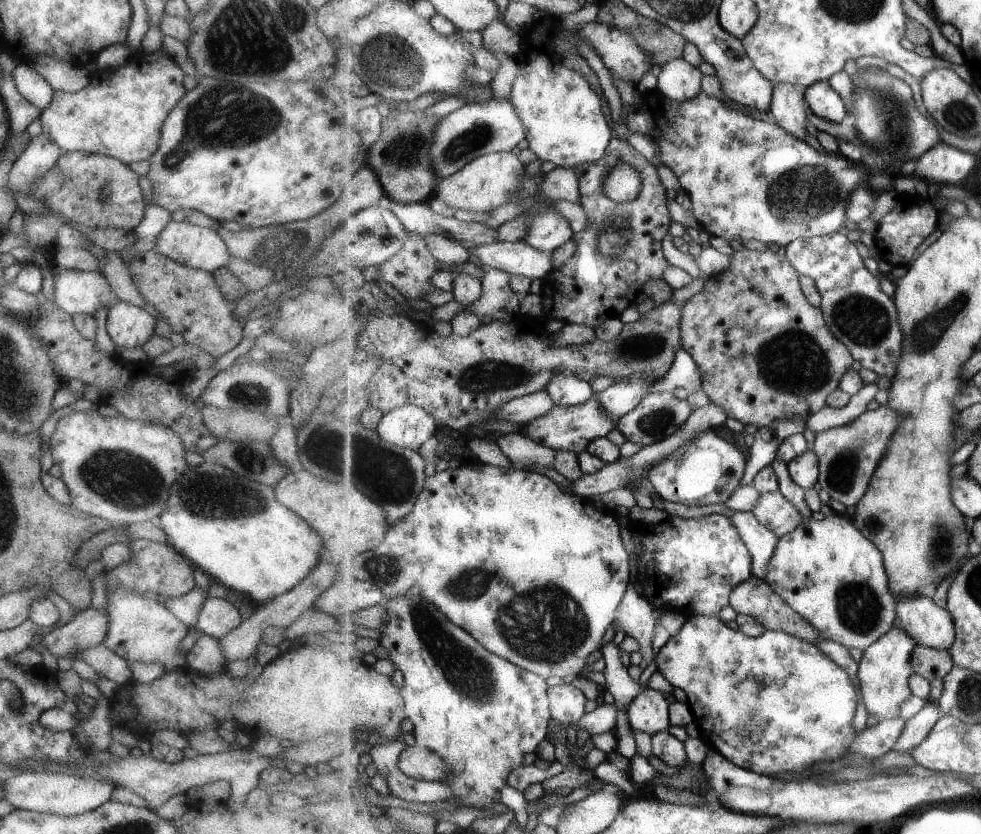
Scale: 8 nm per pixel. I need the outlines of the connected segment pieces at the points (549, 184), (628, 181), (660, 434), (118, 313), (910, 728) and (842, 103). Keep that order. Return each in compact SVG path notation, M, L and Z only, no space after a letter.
M560 166L546 173L539 192L539 199L550 199L554 202L569 200L583 206L581 174L576 169Z
M622 162L610 166L608 169L611 170L605 186L605 191L608 193L608 196L617 203L630 203L638 200L643 189L643 176L641 172L636 170L631 164Z
M670 391L650 392L632 412L619 420L618 429L630 441L642 444L642 446L653 445L664 438L675 435L683 427L683 424L691 418L694 410L695 408L688 400L680 400Z
M118 300L109 308L107 332L115 346L134 348L146 344L154 335L156 319L142 307Z
M930 701L918 716L911 718L894 750L912 754L932 734L943 717L938 702Z
M830 80L820 81L806 89L809 108L822 118L837 123L850 121L847 101L832 85Z

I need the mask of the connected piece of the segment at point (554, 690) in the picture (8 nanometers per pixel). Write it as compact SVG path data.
M570 683L550 687L551 711L554 719L565 725L577 723L589 711L591 702L586 694Z

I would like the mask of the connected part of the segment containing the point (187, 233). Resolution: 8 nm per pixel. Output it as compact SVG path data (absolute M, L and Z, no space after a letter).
M173 219L166 225L166 228L157 236L156 251L166 255L181 265L195 269L202 269L213 273L218 268L228 266L232 256L222 237L213 229L181 223Z

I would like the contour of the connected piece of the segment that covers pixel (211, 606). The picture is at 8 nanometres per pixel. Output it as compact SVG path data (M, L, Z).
M209 597L201 606L197 628L207 635L221 639L243 622L238 607L226 599Z

